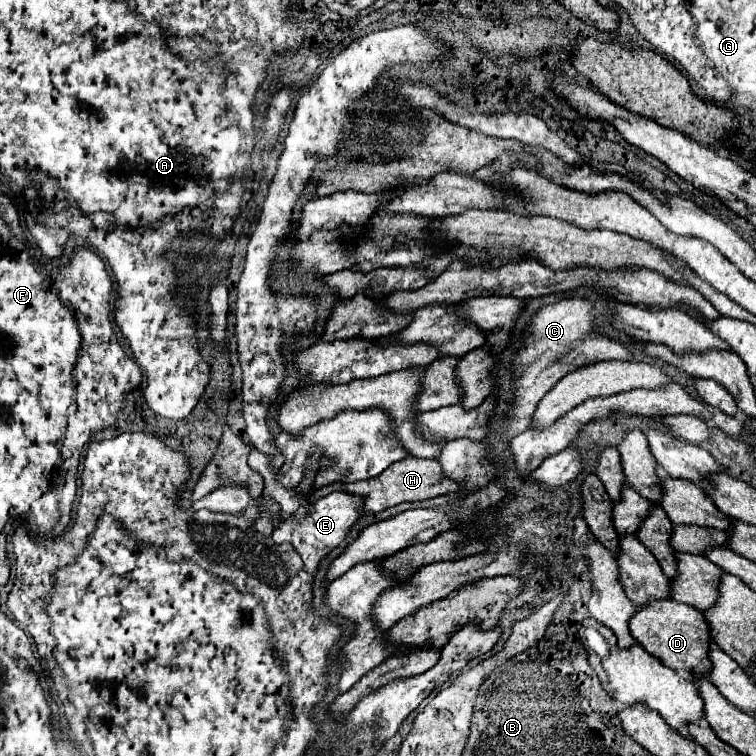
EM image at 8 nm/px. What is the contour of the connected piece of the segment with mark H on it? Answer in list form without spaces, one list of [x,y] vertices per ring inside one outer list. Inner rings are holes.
[[[406,457],[402,461],[396,461],[386,471],[382,471],[378,477],[356,481],[356,483],[342,483],[338,489],[354,493],[364,497],[364,507],[368,513],[380,513],[392,505],[398,505],[402,501],[424,501],[438,495],[448,495],[458,491],[458,483],[450,481],[448,477],[442,477],[442,467],[436,459],[418,459],[418,457]]]

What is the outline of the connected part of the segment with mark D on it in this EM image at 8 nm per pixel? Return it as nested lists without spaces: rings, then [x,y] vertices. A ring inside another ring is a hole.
[[[674,599],[666,601],[652,601],[646,607],[640,607],[638,613],[630,621],[630,631],[638,639],[638,643],[664,661],[666,667],[684,669],[690,679],[704,677],[710,673],[710,659],[706,653],[710,651],[710,625],[706,625],[706,617],[700,611],[692,609],[690,605],[676,603]]]

